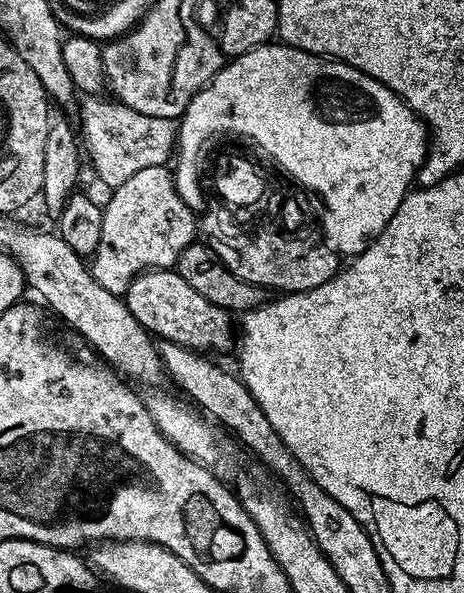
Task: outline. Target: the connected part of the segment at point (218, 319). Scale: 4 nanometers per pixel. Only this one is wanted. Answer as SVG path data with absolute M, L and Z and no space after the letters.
M146 269L131 283L131 287L127 287L123 300L143 328L161 341L179 343L198 351L225 349L232 341L234 344L234 318L215 307L215 303L207 303L207 299L203 299L203 295L194 291L173 269Z

